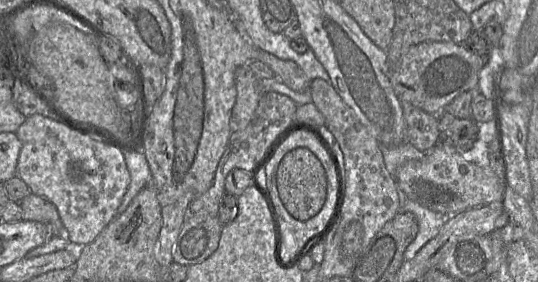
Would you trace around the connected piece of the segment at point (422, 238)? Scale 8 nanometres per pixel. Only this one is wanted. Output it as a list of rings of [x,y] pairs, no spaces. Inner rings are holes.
[[[398,186],[397,192],[399,195],[400,212],[411,212],[414,214],[419,225],[416,237],[404,252],[405,260],[410,260],[415,257],[425,244],[438,235],[446,221],[446,217],[422,206],[414,200],[407,199],[406,194]]]

